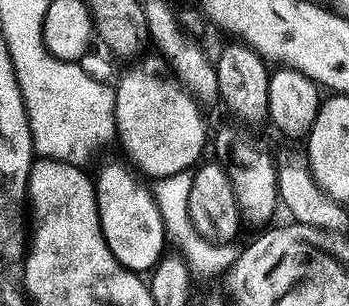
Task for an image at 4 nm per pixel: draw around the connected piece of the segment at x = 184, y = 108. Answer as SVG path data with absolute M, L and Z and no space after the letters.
M139 57L139 62L116 82L114 125L117 137L122 137L127 152L134 157L133 165L157 180L197 167L202 149L208 146L208 136L206 140L206 122L201 108L194 103L195 95L186 89L165 58L153 57Z

